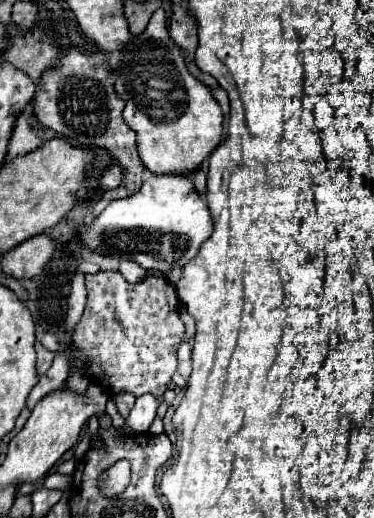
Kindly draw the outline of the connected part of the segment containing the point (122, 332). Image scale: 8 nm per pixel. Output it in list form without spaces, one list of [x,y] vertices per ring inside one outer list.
[[[98,271],[86,275],[86,289],[88,303],[74,327],[72,341],[88,357],[86,373],[90,381],[112,393],[128,391],[136,397],[144,393],[162,397],[178,367],[174,345],[184,337],[174,285],[158,275],[148,275],[140,283],[128,283],[118,271]]]

